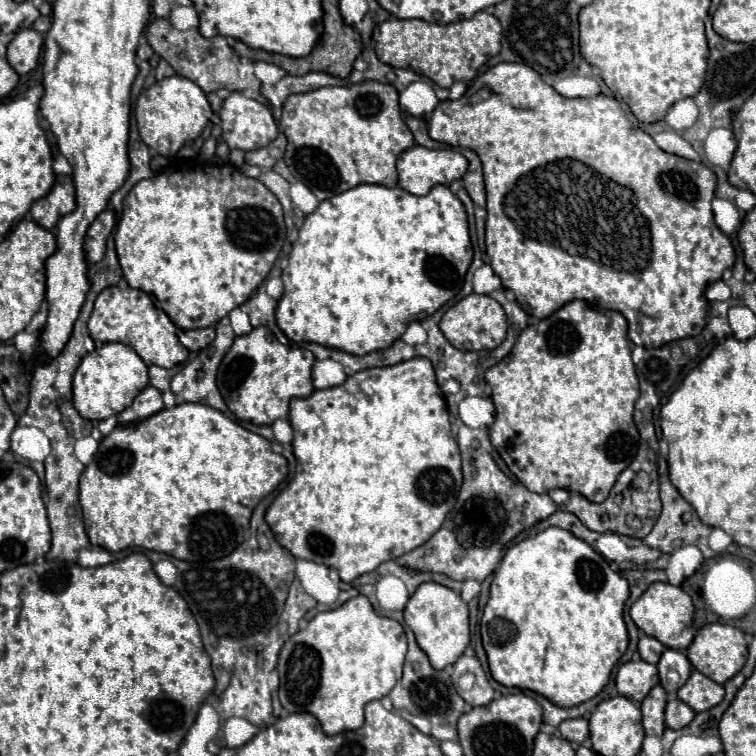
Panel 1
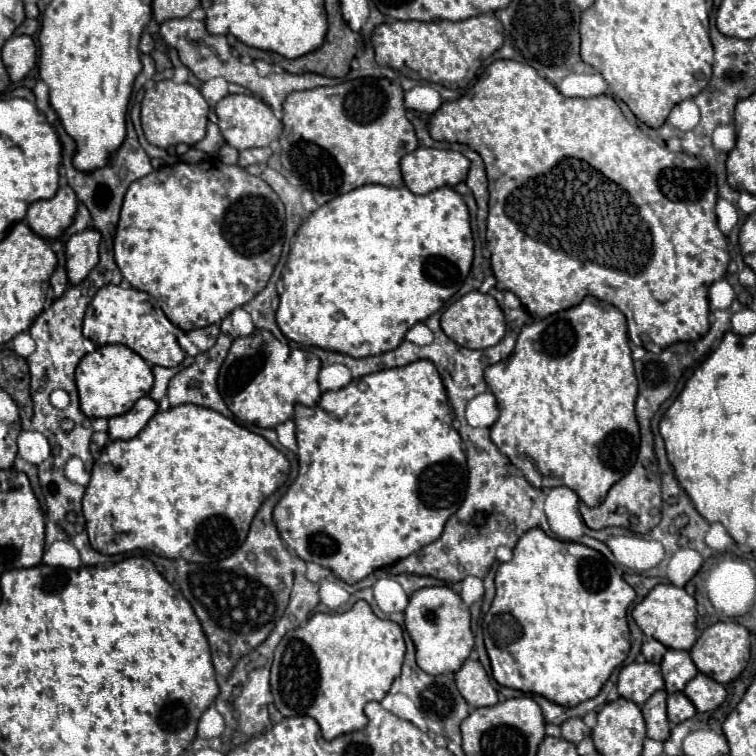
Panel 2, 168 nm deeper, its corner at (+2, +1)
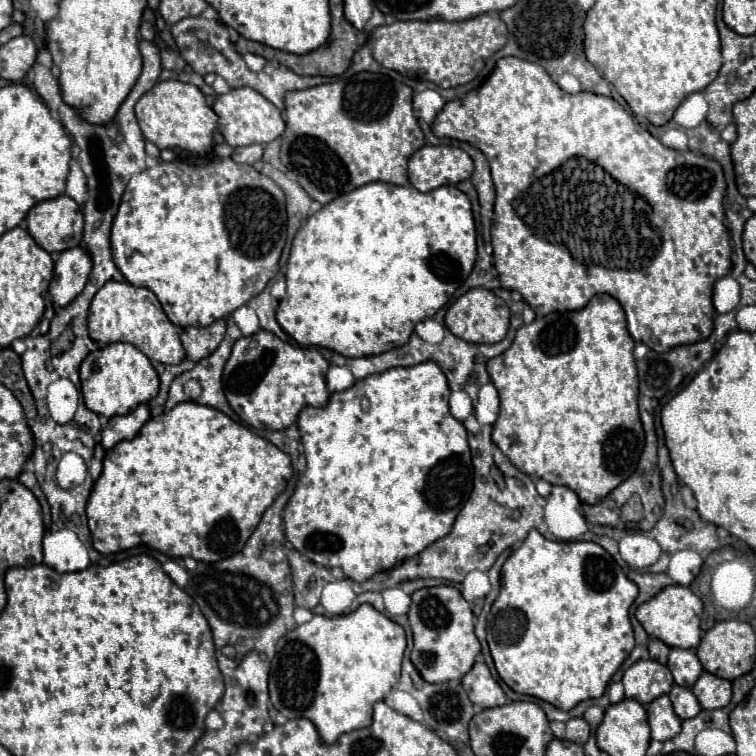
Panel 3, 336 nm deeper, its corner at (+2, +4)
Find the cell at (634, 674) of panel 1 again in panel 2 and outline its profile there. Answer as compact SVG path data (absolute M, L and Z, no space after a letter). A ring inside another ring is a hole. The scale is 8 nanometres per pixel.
M631 663L619 671L619 695L643 705L655 691L663 689L661 669L655 663Z

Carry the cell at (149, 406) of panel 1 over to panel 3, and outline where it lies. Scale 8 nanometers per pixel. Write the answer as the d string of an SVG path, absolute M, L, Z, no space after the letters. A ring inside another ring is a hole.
M145 404L137 406L131 414L125 414L125 416L113 416L109 420L109 426L101 432L101 446L105 450L113 448L117 442L121 440L129 440L133 438L141 426L149 420L149 408Z

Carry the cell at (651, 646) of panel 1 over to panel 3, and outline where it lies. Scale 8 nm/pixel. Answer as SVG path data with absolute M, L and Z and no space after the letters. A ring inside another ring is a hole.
M651 640L649 642L649 654L653 660L657 660L659 664L667 664L667 658L669 658L669 646L659 642L659 640Z

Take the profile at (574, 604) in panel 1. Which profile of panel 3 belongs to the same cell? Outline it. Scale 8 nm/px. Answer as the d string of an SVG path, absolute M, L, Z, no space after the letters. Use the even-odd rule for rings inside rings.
M531 530L525 538L525 542L513 550L513 554L507 558L507 562L503 564L501 570L501 592L487 616L487 644L491 650L491 656L495 660L495 668L501 676L501 680L515 692L519 694L527 694L539 700L545 700L549 704L553 704L559 710L571 710L575 708L579 702L591 700L591 698L599 698L611 676L617 672L617 668L623 664L623 660L629 656L629 652L635 646L633 640L633 628L631 628L631 620L629 620L629 608L637 598L637 586L623 574L623 570L619 568L619 564L613 560L613 556L601 548L595 542L555 542L555 540L547 540L545 536L541 536L537 530Z

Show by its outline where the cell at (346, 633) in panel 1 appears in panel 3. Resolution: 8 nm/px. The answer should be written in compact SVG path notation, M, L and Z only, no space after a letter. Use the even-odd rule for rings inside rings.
M361 604L355 612L343 616L313 616L307 624L287 632L277 642L277 654L269 672L269 696L273 706L285 718L307 718L315 724L321 740L333 744L341 734L367 728L373 718L373 704L399 682L401 660L405 652L405 630L377 612L371 604Z

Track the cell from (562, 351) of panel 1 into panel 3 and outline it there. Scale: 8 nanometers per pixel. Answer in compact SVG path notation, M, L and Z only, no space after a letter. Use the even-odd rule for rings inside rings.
M607 294L591 298L591 302L585 308L575 310L575 312L555 312L549 316L537 316L531 324L525 324L517 330L517 336L515 336L513 344L509 346L509 350L505 350L501 356L495 356L487 364L487 372L491 376L491 382L495 384L499 398L501 398L499 420L493 426L493 442L501 448L501 452L505 452L505 456L513 462L513 466L517 470L521 470L529 476L543 478L549 484L567 486L573 492L577 492L581 502L585 502L585 504L599 504L613 488L617 488L621 482L625 482L635 472L639 456L641 456L643 446L645 446L645 432L641 426L639 410L637 410L639 378L637 378L637 366L635 366L635 358L633 358L633 346L635 346L635 342L629 336L623 308L615 298L611 298Z

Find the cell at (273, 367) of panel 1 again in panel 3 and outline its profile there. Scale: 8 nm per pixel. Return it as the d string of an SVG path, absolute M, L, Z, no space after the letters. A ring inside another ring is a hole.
M259 330L235 342L223 370L225 396L247 426L255 430L285 430L297 422L305 406L325 406L329 402L331 392L325 382L327 370L329 362L315 348L293 346L267 330Z

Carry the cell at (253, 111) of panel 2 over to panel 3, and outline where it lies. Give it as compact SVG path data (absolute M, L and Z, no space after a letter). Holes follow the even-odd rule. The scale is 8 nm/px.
M233 88L227 94L217 96L213 104L215 114L219 116L219 132L229 146L249 146L249 144L269 144L283 134L285 122L281 118L281 110L275 108L265 96L255 92L253 88Z

